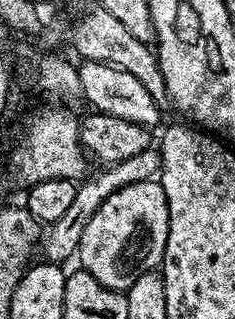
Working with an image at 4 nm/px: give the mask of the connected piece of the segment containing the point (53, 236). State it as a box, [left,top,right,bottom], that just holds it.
[42,148,160,264]

